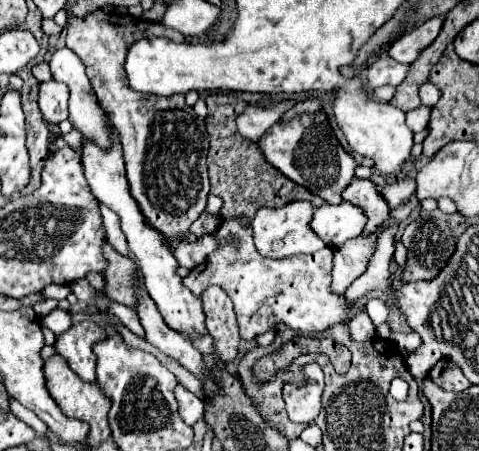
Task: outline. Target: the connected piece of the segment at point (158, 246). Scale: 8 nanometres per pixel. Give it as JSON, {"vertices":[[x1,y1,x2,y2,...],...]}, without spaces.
{"vertices":[[114,133,112,137,116,139,116,147,112,147,112,151,100,151,98,147,92,147,92,143,84,141,82,163,84,163,86,181,88,181,94,197,120,217,122,231,124,231,124,235,128,239,130,253,136,257,140,273,144,277,144,287,146,287,148,295,154,299,154,303,156,303,158,311,162,313,166,325,176,329,176,331,190,333,190,335,206,331,202,303,200,303,200,299,196,295,192,295,192,291,188,291,182,285,182,277,178,275,180,265,178,265,178,261,174,257,174,249,170,247,170,241,146,221,146,217,142,215,136,199,132,197,130,183,126,179,124,157,122,157,122,151,120,151,118,135]]}

